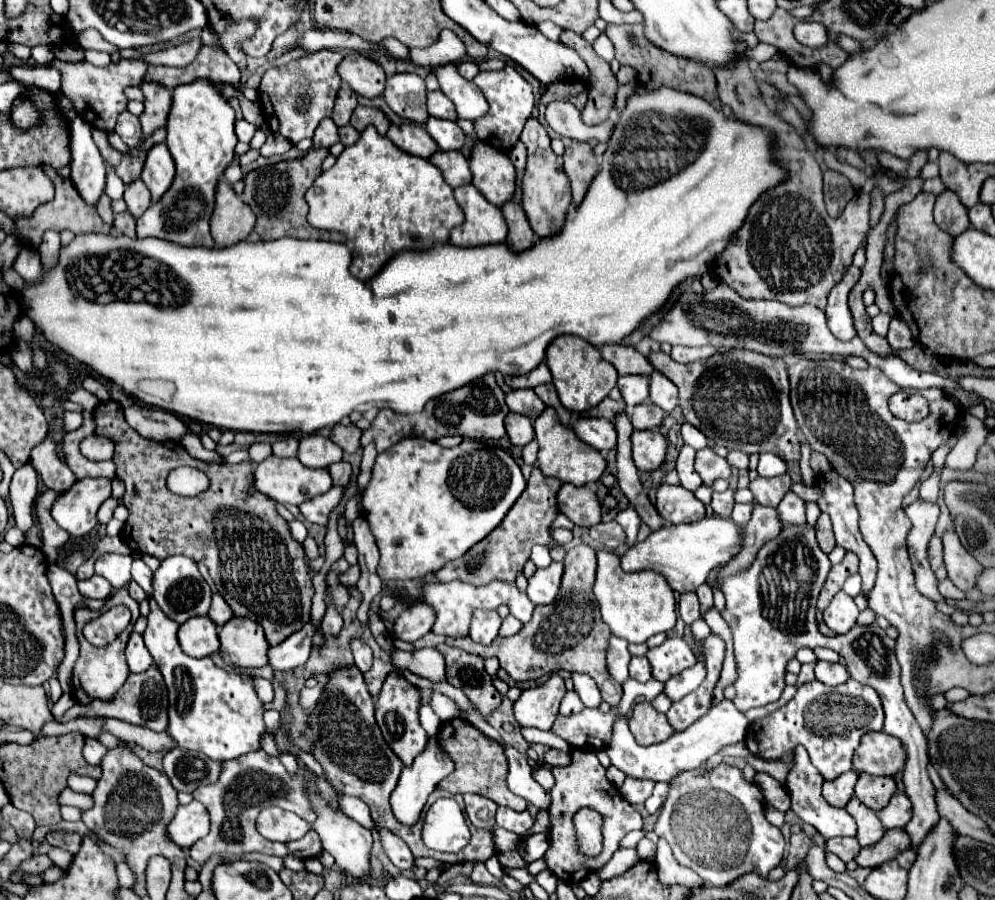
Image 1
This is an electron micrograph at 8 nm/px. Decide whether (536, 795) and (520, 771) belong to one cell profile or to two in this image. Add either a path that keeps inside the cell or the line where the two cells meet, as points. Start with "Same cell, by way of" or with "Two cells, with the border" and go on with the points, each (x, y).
Same cell, by way of (522, 787)

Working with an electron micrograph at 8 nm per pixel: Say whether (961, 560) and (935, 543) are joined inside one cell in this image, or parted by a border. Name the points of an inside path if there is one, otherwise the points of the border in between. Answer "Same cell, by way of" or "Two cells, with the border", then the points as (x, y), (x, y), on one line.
Two cells, with the border (940, 537), (942, 539), (943, 544), (943, 561), (946, 567), (947, 577)

